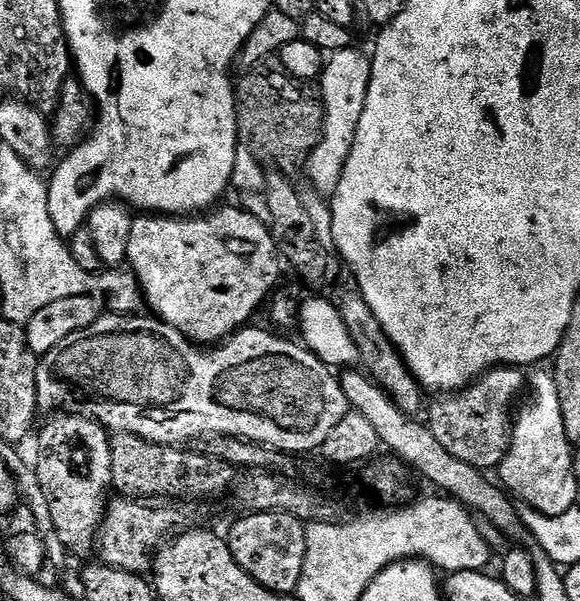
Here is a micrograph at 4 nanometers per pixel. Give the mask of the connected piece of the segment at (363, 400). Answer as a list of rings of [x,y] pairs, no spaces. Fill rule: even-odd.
[[[346,368],[341,371],[339,382],[341,390],[344,392],[345,398],[348,400],[351,409],[357,413],[362,414],[370,424],[376,428],[377,436],[381,445],[386,447],[395,457],[399,457],[406,463],[415,473],[422,473],[423,476],[434,485],[438,486],[445,495],[452,497],[455,501],[460,503],[464,508],[473,511],[479,519],[483,518],[486,522],[491,522],[496,529],[502,534],[507,534],[511,538],[511,543],[522,544],[522,541],[528,538],[526,526],[518,514],[519,507],[516,505],[515,499],[497,481],[489,482],[487,475],[483,471],[478,470],[475,466],[465,464],[462,460],[457,460],[452,456],[446,448],[441,447],[440,442],[436,440],[425,423],[418,423],[418,420],[412,419],[407,414],[403,413],[396,403],[393,402],[389,393],[383,388],[374,383],[365,373],[364,375],[357,371],[356,368]]]

